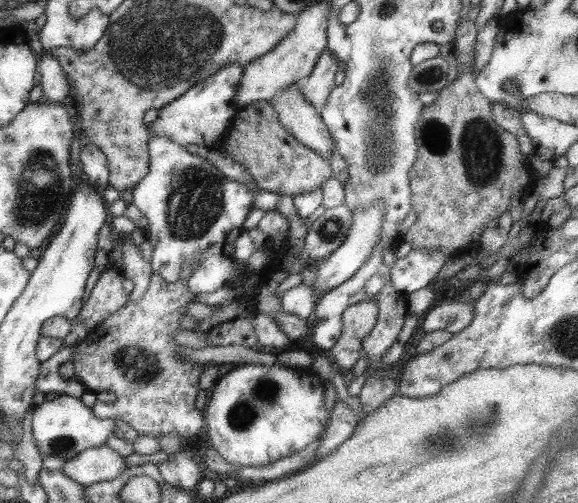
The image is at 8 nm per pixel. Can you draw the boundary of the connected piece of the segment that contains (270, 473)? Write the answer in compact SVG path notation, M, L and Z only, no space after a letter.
M322 434L310 445L306 445L304 449L293 453L292 456L284 457L268 465L242 467L230 475L238 481L260 481L260 479L262 481L272 481L296 474L317 463L316 453L321 438Z

